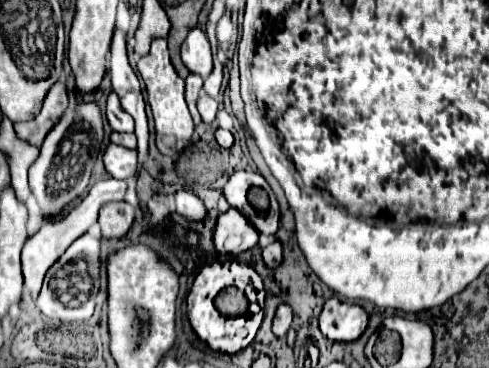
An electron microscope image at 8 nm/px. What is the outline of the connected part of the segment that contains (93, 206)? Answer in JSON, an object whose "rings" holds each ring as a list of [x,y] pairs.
{"rings":[[[106,179],[106,181],[98,181],[92,185],[92,189],[88,191],[88,195],[68,213],[62,213],[58,217],[54,217],[54,221],[46,221],[40,231],[30,237],[22,249],[22,273],[24,273],[24,285],[30,289],[30,293],[36,297],[40,293],[42,287],[42,279],[46,275],[46,271],[54,265],[54,261],[58,261],[58,257],[68,249],[68,245],[72,245],[80,235],[84,235],[96,221],[98,221],[98,211],[102,209],[102,205],[110,203],[110,201],[124,201],[124,195],[128,191],[126,181],[118,181],[118,179]]]}

